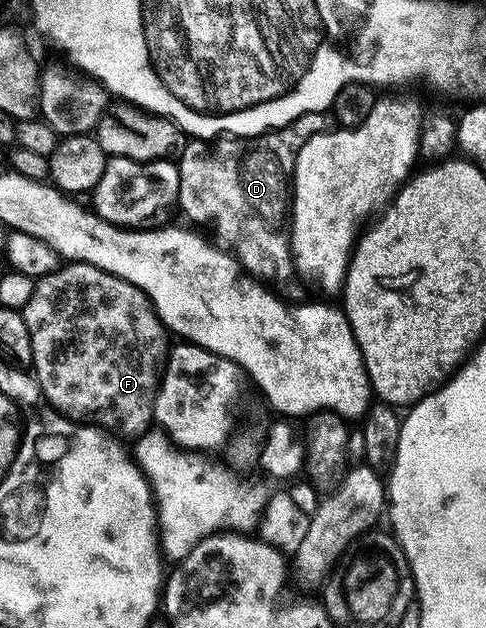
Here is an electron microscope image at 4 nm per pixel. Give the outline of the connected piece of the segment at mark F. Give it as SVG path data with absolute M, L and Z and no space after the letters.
M67 262L59 270L50 275L44 275L36 280L36 288L30 297L30 301L22 312L26 321L26 329L30 329L30 345L32 346L32 365L36 383L40 387L40 394L46 400L49 407L56 408L62 415L67 415L73 421L87 421L101 429L107 429L112 433L119 433L121 436L132 435L139 437L153 426L154 416L152 404L156 402L156 389L158 386L158 376L162 371L162 364L170 350L169 332L166 330L160 318L152 308L152 302L130 281L122 281L122 277L114 277L114 273L106 273L89 263Z

